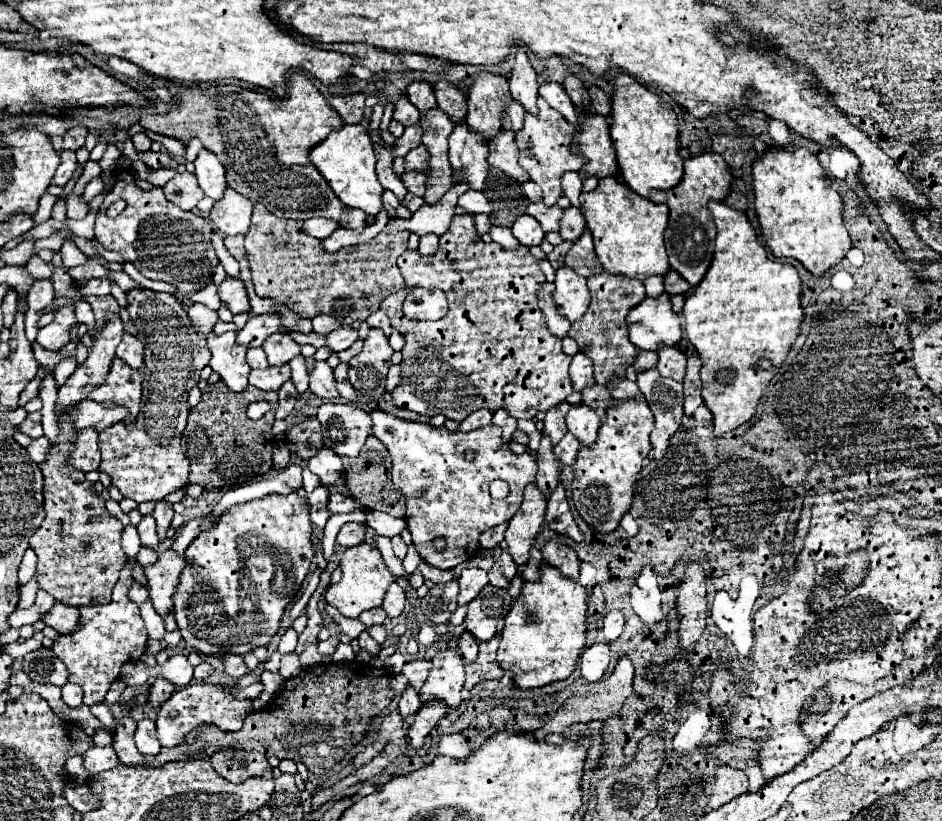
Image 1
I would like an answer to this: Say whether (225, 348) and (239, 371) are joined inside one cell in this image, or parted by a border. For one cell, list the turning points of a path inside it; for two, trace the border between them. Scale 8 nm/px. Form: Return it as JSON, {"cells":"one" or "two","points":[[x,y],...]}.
{"cells":"one","points":[[234,367]]}

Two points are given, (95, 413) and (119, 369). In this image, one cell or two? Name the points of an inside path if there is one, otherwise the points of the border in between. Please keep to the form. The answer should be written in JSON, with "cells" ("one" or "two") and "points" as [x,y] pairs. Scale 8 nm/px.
{"cells":"two","points":[[88,399],[99,403],[107,402],[123,406],[129,412],[129,415],[127,415],[127,418],[123,422]]}

